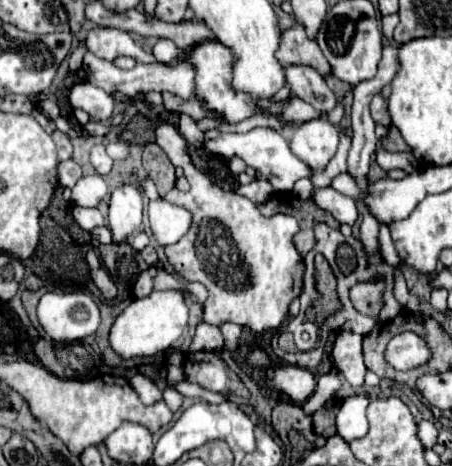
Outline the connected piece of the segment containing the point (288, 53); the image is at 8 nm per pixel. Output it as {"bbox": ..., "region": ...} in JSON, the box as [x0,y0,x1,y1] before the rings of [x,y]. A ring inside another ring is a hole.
{"bbox":[277,24,331,76],"region":[[[295,24],[293,28],[285,30],[281,36],[281,48],[277,52],[277,58],[285,66],[311,66],[321,76],[331,74],[331,66],[325,60],[323,52],[319,50],[315,40],[309,40],[305,30]]]}

